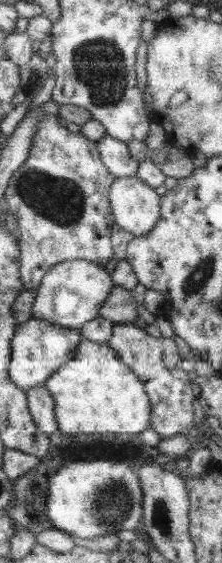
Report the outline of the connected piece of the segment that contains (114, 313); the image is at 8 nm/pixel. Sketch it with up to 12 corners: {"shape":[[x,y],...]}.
{"shape":[[115,285],[101,316],[117,323],[141,323],[142,297]]}

